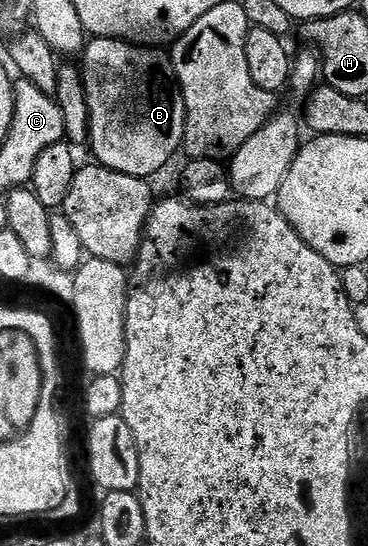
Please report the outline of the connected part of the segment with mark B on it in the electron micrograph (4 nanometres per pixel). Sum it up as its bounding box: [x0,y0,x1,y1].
[82,38,184,179]

